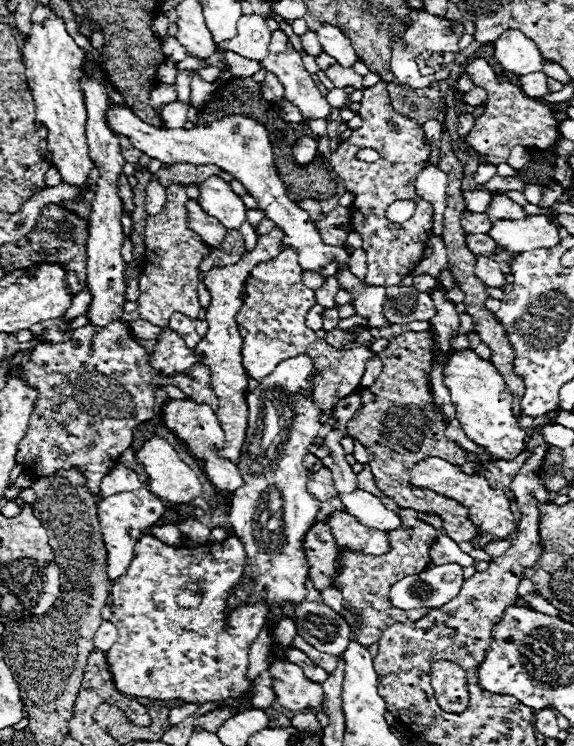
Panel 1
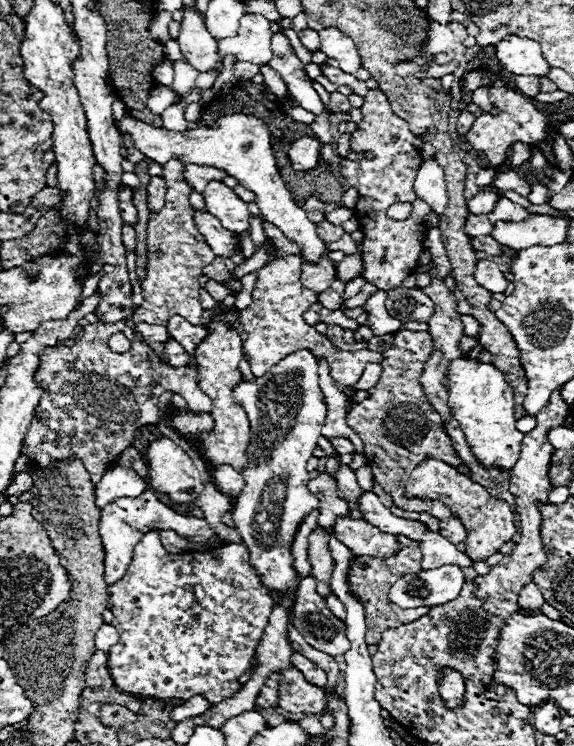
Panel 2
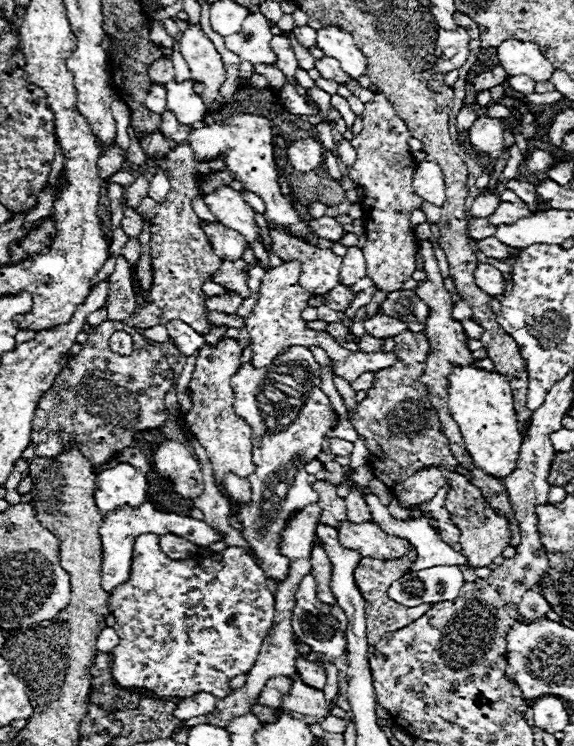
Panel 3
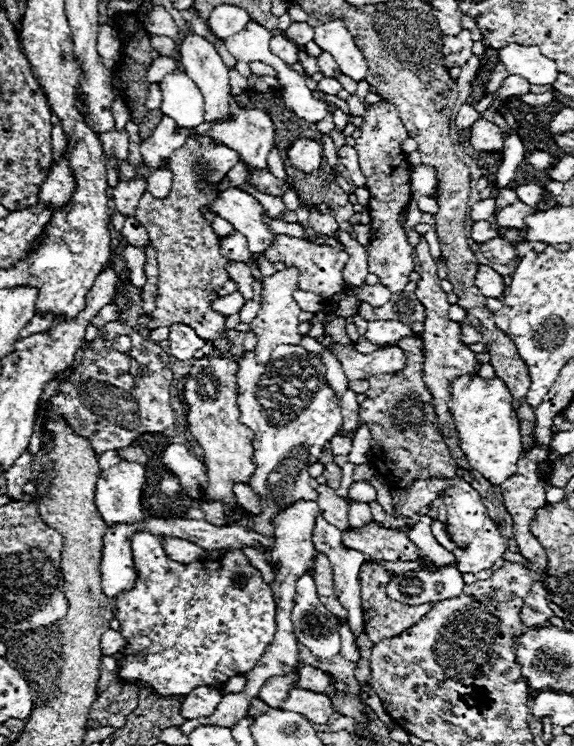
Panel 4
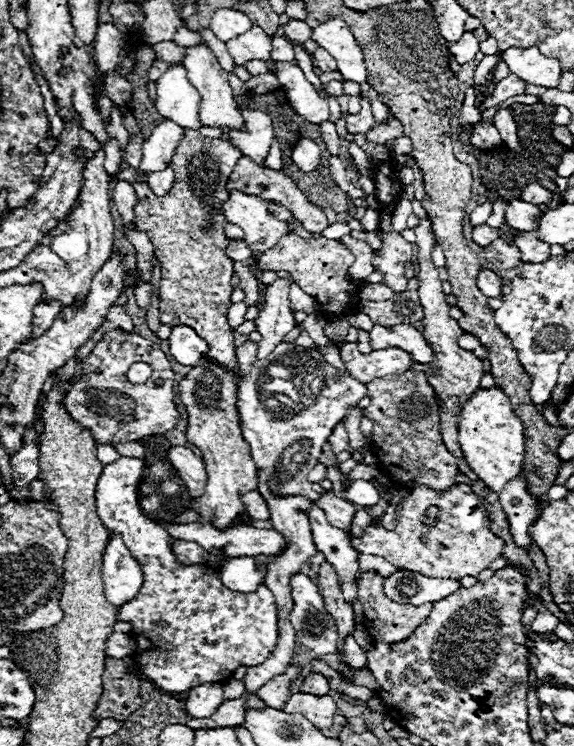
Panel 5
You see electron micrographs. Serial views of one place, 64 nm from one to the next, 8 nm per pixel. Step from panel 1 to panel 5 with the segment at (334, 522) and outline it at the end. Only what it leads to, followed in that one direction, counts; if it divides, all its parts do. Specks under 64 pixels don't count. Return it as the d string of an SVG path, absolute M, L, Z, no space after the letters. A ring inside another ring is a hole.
M452 484L446 490L432 490L428 486L417 485L409 491L408 497L398 505L397 513L400 522L398 522L396 530L384 530L382 526L368 526L366 534L362 534L360 538L350 538L350 546L354 550L358 550L360 554L382 556L384 560L388 560L394 566L426 574L428 578L456 578L456 580L460 580L464 576L476 576L478 572L486 570L496 558L502 556L502 550L506 546L502 538L492 534L486 510L468 484ZM430 506L437 506L440 510L440 518L438 518L436 526L426 526L420 522L424 512Z

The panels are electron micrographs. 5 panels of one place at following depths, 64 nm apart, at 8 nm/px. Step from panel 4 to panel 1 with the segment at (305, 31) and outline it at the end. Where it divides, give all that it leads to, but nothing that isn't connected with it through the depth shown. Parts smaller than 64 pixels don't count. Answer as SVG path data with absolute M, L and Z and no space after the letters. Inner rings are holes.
M306 32L304 36L302 36L302 48L304 48L304 52L306 54L310 54L310 56L320 56L322 54L322 44L318 42L318 36L316 36L316 32Z

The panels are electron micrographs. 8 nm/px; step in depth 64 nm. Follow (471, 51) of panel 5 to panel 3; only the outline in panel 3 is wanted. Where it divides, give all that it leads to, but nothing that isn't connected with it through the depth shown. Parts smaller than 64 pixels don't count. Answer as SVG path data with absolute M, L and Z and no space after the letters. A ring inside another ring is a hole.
M456 26L454 30L442 30L438 28L438 38L434 46L434 56L438 58L436 62L428 64L428 70L436 70L440 74L446 74L450 70L460 68L466 58L468 58L468 30L462 26Z

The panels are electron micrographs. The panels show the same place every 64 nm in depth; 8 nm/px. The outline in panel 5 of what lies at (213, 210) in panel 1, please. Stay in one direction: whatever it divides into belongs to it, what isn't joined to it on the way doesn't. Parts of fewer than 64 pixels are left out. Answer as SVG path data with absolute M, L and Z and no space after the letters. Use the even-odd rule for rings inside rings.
M230 190L230 198L222 204L222 214L230 224L242 228L252 252L268 250L292 230L288 222L280 222L268 214L266 200L238 190Z

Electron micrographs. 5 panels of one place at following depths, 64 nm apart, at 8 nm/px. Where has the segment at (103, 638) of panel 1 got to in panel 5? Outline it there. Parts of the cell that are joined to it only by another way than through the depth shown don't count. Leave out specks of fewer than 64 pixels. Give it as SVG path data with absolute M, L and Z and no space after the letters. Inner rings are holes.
M112 632L108 636L108 642L106 642L106 656L112 656L112 658L128 658L132 656L132 652L136 650L136 644L134 640L128 636L128 634L122 634L122 632Z

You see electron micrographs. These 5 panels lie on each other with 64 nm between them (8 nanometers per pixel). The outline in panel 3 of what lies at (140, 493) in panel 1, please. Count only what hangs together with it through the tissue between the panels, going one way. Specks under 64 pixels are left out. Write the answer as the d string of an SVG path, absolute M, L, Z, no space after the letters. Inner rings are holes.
M146 498L140 506L132 508L132 506L122 506L116 512L104 514L102 526L100 526L100 538L102 538L102 546L104 546L104 560L102 560L102 588L106 592L110 592L112 588L116 588L118 584L128 580L130 574L130 564L132 564L132 548L134 548L134 540L140 534L176 534L180 538L186 538L190 542L194 542L196 546L210 546L216 540L222 540L222 536L212 530L204 520L196 520L190 516L180 516L180 514L172 514L172 512L162 512L154 506L154 502L150 498Z

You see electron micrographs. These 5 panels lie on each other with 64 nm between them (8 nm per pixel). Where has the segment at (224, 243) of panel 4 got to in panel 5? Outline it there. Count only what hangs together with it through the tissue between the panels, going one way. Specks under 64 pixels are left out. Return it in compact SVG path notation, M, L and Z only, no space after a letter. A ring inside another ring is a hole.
M290 234L286 238L280 238L280 242L274 248L266 250L264 256L260 256L260 262L256 264L254 254L248 248L248 244L238 238L238 240L228 242L226 254L230 254L230 258L234 262L242 262L246 266L258 266L260 270L272 270L272 272L284 270L284 272L290 272L294 276L294 282L306 294L312 294L320 302L322 308L328 308L328 310L322 310L322 314L340 316L346 310L348 304L358 306L358 302L360 302L358 286L354 282L350 282L350 278L348 278L348 268L352 266L354 256L338 240L328 240L328 238L308 238L306 240L306 238L300 238L296 234Z

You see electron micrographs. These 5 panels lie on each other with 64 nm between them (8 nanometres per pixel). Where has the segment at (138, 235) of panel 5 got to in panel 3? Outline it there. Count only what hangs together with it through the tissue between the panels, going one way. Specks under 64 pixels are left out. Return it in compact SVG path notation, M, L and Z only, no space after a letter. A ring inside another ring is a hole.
M122 200L122 212L124 212L124 218L122 218L122 230L128 234L128 236L136 236L140 234L140 228L142 228L142 218L136 214L134 208L130 208L126 204L126 200Z

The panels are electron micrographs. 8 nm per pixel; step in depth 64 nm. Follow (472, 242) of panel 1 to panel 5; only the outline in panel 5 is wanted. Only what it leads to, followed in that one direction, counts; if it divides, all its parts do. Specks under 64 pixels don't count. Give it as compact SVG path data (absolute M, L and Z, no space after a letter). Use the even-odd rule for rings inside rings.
M498 238L498 242L492 242L490 246L486 246L482 252L482 258L486 258L490 264L494 264L500 270L516 268L522 264L520 250L512 242L506 242L502 238Z

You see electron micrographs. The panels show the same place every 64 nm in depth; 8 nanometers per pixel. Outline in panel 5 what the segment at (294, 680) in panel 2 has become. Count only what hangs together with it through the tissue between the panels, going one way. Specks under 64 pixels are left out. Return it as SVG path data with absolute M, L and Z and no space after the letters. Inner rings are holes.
M296 692L284 706L286 712L298 712L310 718L316 728L332 728L332 718L336 716L336 702L330 696L314 696L306 692Z

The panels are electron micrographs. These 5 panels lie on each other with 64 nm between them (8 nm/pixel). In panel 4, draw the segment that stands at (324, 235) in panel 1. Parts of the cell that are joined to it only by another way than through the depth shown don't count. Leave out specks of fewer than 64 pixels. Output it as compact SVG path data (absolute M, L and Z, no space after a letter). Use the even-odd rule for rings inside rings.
M306 206L306 208L310 210L310 228L317 233L334 238L336 230L338 230L338 222L330 214L320 214L314 206Z

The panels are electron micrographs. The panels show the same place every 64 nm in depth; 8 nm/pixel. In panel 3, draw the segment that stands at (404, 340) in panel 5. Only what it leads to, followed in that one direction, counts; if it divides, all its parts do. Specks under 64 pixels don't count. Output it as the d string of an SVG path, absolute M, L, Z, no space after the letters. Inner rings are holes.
M374 314L372 322L364 322L364 330L372 334L374 338L394 338L402 330L406 330L404 322L398 322L396 318L386 318L384 314Z

